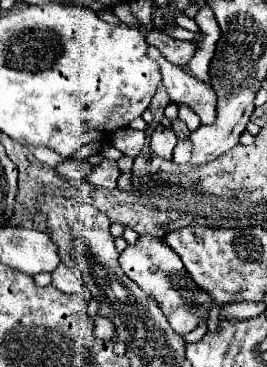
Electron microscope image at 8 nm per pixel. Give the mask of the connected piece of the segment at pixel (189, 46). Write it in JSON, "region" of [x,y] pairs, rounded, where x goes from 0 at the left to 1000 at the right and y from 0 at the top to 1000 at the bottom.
{"region":[[[596,79],[543,90],[543,106],[558,123],[581,123],[625,166],[640,166],[648,177],[670,177],[670,183],[693,183],[723,150],[723,139],[730,139],[723,112],[663,112],[648,101],[618,95],[610,84],[596,90]]]}

